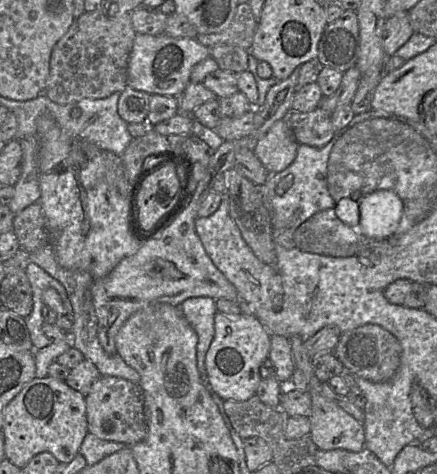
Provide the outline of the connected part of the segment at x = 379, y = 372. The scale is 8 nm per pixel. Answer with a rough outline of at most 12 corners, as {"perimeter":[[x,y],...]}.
{"perimeter":[[376,324],[345,331],[334,353],[373,382],[397,372],[398,339]]}

